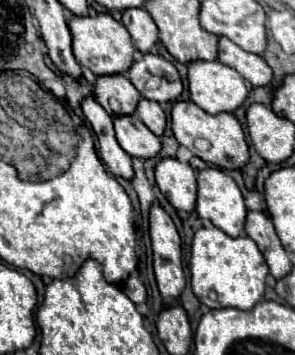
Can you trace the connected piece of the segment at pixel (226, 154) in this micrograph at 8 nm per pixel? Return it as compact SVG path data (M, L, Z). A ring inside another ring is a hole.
M174 101L172 103L172 113L170 113L170 123L172 123L172 133L176 141L184 147L188 147L194 155L204 159L210 165L216 165L220 169L242 169L248 161L248 143L244 137L244 129L238 123L238 119L232 113L216 113L210 115L204 109L200 109L192 101ZM196 139L206 139L210 143L208 151L198 151L194 147Z

